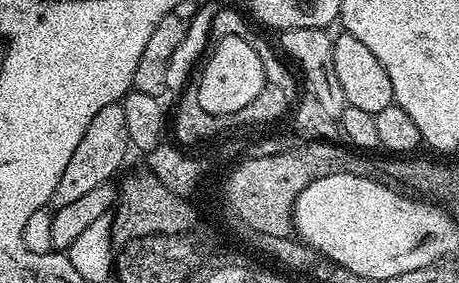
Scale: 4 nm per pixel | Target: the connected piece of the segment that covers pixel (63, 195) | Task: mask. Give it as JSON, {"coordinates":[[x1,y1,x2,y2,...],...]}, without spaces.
{"coordinates":[[115,104,108,108,100,108,96,116,92,116,92,124,88,124,88,132,84,132,84,140,76,144,76,152,72,152,72,160,68,160,68,168,64,168,64,176,60,176,60,184,56,184,52,202,55,207,72,204,80,196,84,196,92,188,111,181,114,173,122,166,126,158,126,150,131,149,128,136,127,121,124,108]]}

